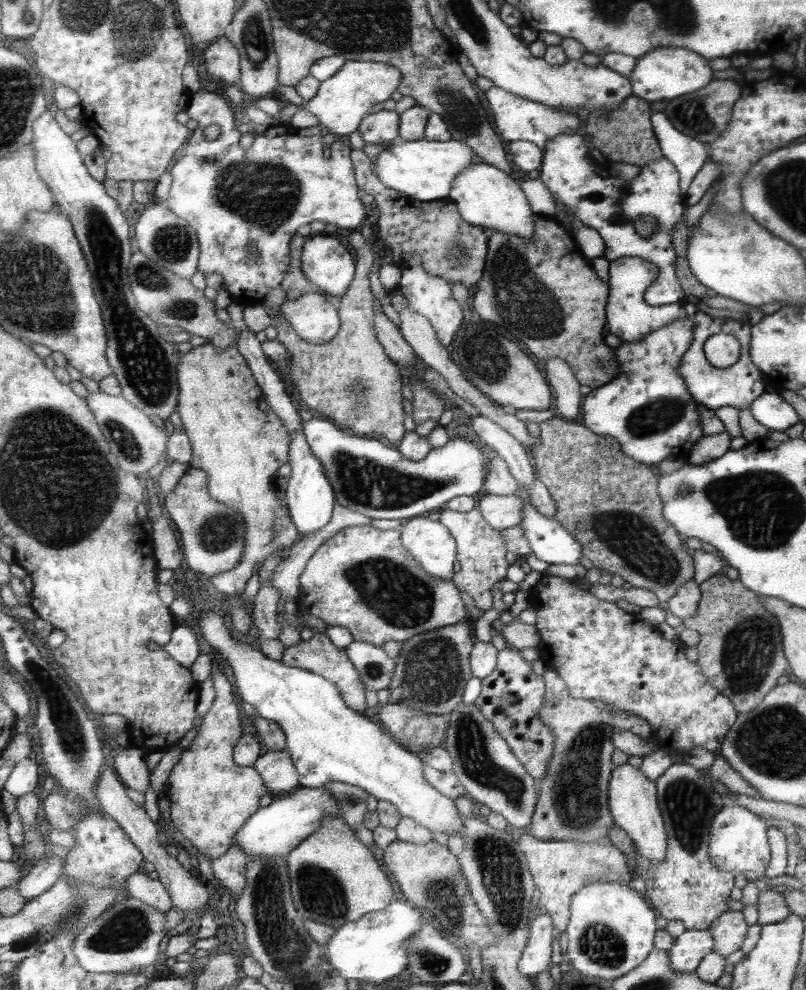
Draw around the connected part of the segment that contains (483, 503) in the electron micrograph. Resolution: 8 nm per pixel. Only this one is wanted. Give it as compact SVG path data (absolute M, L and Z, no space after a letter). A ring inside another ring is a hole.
M481 496L477 500L485 520L495 530L515 528L523 522L523 502L519 496Z

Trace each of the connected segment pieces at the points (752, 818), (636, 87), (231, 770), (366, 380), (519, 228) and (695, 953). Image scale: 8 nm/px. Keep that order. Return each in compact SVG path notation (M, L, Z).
M723 806L723 810L717 812L717 816L713 818L713 826L709 826L709 858L715 868L731 872L735 876L745 872L763 874L767 862L771 860L771 850L765 836L765 822L743 806Z
M657 48L649 54L637 58L635 70L629 76L633 96L647 100L649 104L657 100L673 100L681 98L685 94L693 94L701 88L705 88L711 80L711 70L707 66L707 60L701 58L697 52L683 50L683 48Z
M215 670L213 680L215 680L215 702L205 714L203 726L199 728L195 740L183 752L181 762L173 768L165 794L171 800L171 820L175 824L175 830L179 830L203 854L211 858L223 858L235 846L235 838L241 832L241 828L247 826L249 818L253 818L253 814L261 810L259 802L265 794L269 794L269 788L265 786L265 778L261 776L259 770L241 768L239 764L235 764L235 750L243 738L243 726L239 718L241 710L237 704L237 686L229 682L229 674L225 674L225 670Z
M361 232L351 236L357 254L357 278L337 304L341 310L343 328L331 342L315 346L305 342L293 324L279 312L277 322L269 318L265 306L243 306L243 320L255 334L273 326L277 328L277 340L285 346L291 360L289 378L301 392L301 400L309 410L319 412L323 418L349 430L353 436L381 438L393 448L399 448L409 434L405 430L405 406L403 406L403 384L407 382L401 366L389 358L379 334L377 334L377 310L371 290L373 266L379 260L373 246L367 244Z
M477 162L463 170L453 182L453 190L447 200L459 208L461 218L465 218L471 226L483 226L487 232L503 232L529 240L535 236L533 206L529 204L529 196L523 186L519 186L505 170L497 166Z
M687 930L675 938L669 950L669 968L675 974L691 974L701 966L701 960L711 954L715 940L707 930Z

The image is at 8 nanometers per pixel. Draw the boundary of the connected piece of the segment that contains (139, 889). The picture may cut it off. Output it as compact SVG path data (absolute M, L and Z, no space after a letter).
M133 874L127 880L127 886L131 890L131 898L147 902L149 906L155 906L165 914L175 906L173 896L167 890L167 884L163 884L161 880L151 880L147 874Z

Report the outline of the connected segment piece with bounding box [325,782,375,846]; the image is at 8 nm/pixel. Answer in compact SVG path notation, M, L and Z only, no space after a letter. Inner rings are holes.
M329 782L325 788L331 790L333 796L339 800L341 810L343 810L341 818L345 818L345 822L351 830L357 830L359 842L365 842L365 846L373 846L375 844L375 832L369 832L363 826L365 814L369 812L367 810L369 792L365 788L343 784L343 782Z

